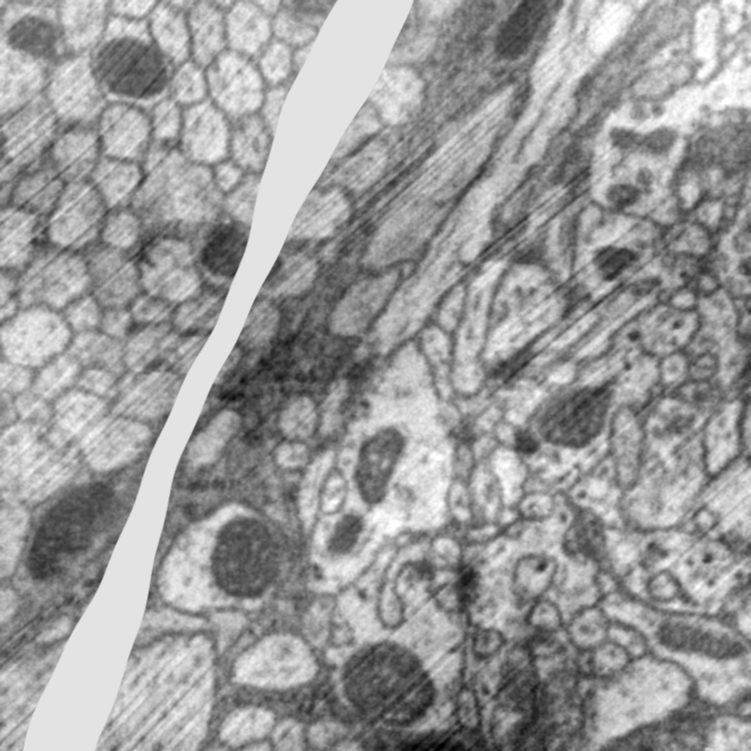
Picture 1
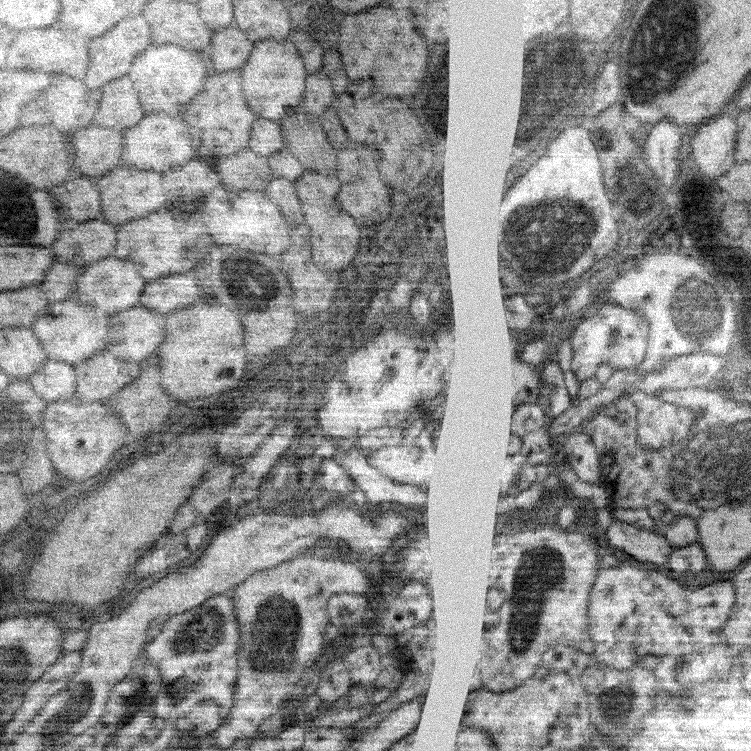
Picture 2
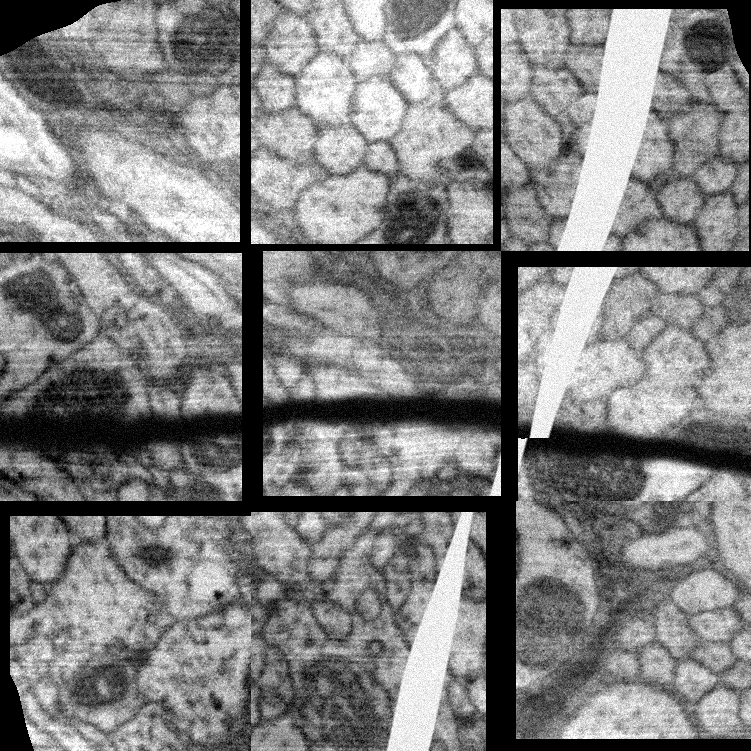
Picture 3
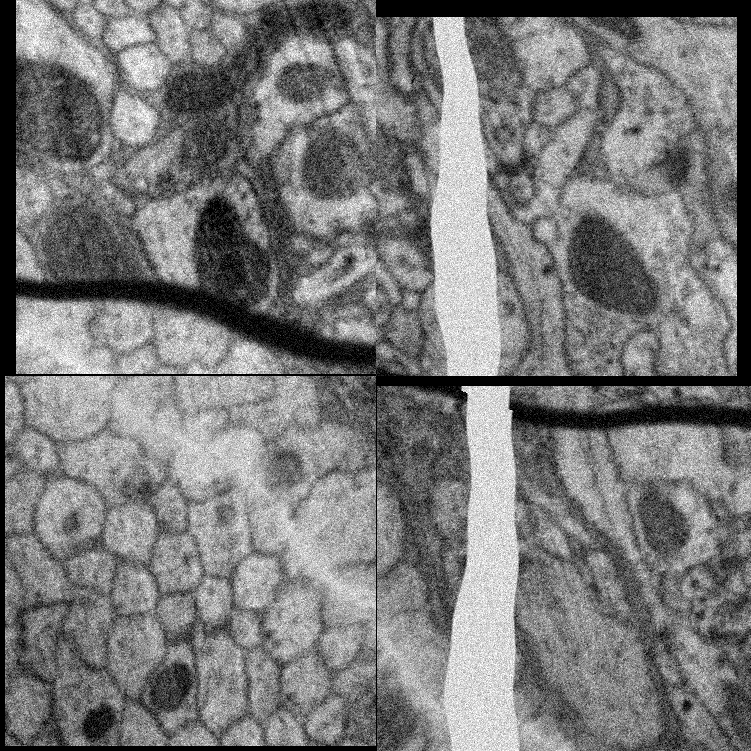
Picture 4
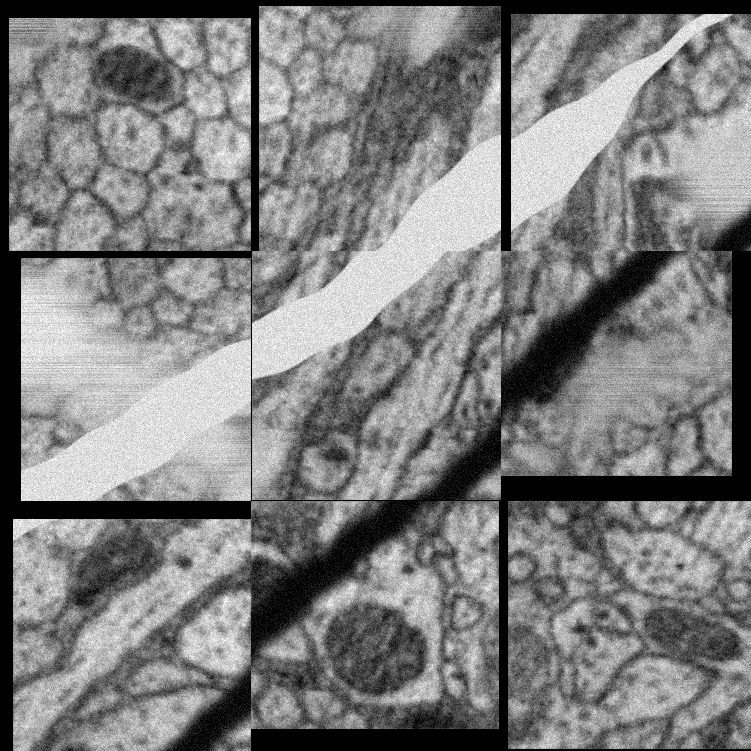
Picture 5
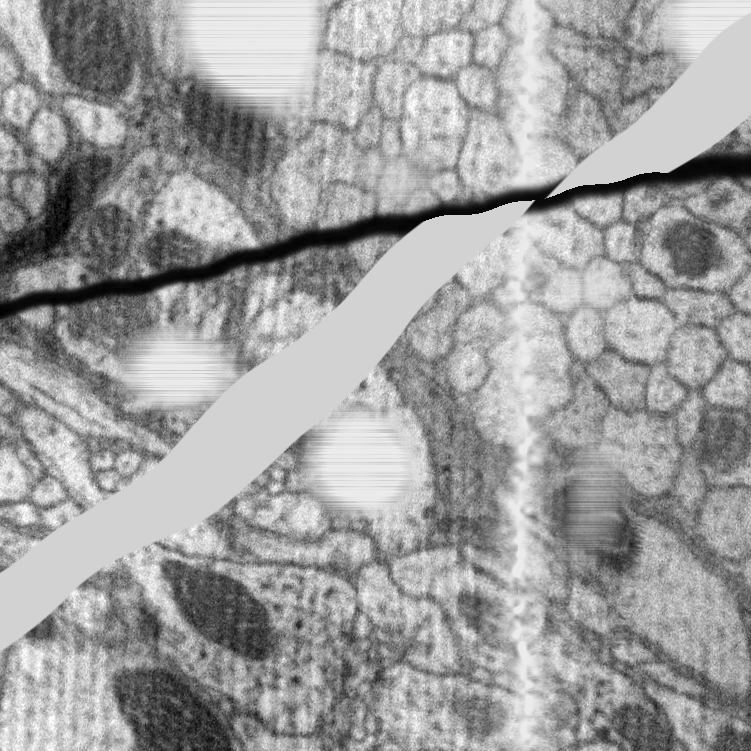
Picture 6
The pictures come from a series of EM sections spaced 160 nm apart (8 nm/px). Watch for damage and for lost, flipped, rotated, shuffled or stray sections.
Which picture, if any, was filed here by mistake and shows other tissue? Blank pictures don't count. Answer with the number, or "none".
none

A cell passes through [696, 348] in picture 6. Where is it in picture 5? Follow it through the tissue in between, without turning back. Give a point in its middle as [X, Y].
[276, 36]

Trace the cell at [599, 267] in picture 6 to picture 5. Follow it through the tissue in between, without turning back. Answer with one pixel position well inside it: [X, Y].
[223, 147]

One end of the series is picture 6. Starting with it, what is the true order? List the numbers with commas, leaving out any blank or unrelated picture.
6, 4, 2, 3, 1, 5

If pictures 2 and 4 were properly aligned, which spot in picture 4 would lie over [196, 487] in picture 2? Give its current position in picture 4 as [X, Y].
[522, 538]

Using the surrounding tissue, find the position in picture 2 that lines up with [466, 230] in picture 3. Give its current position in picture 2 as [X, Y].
[258, 224]

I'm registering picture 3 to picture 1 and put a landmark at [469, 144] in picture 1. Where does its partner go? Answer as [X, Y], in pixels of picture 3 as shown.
[178, 198]

